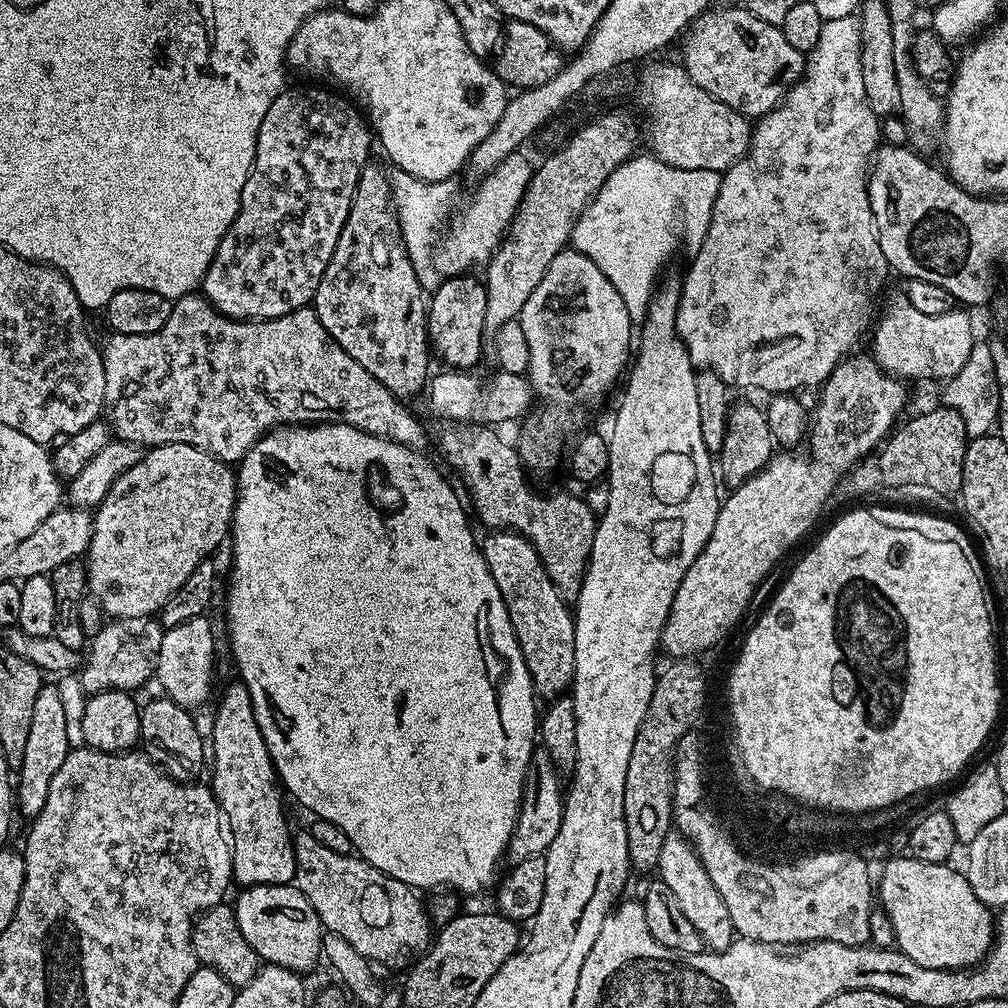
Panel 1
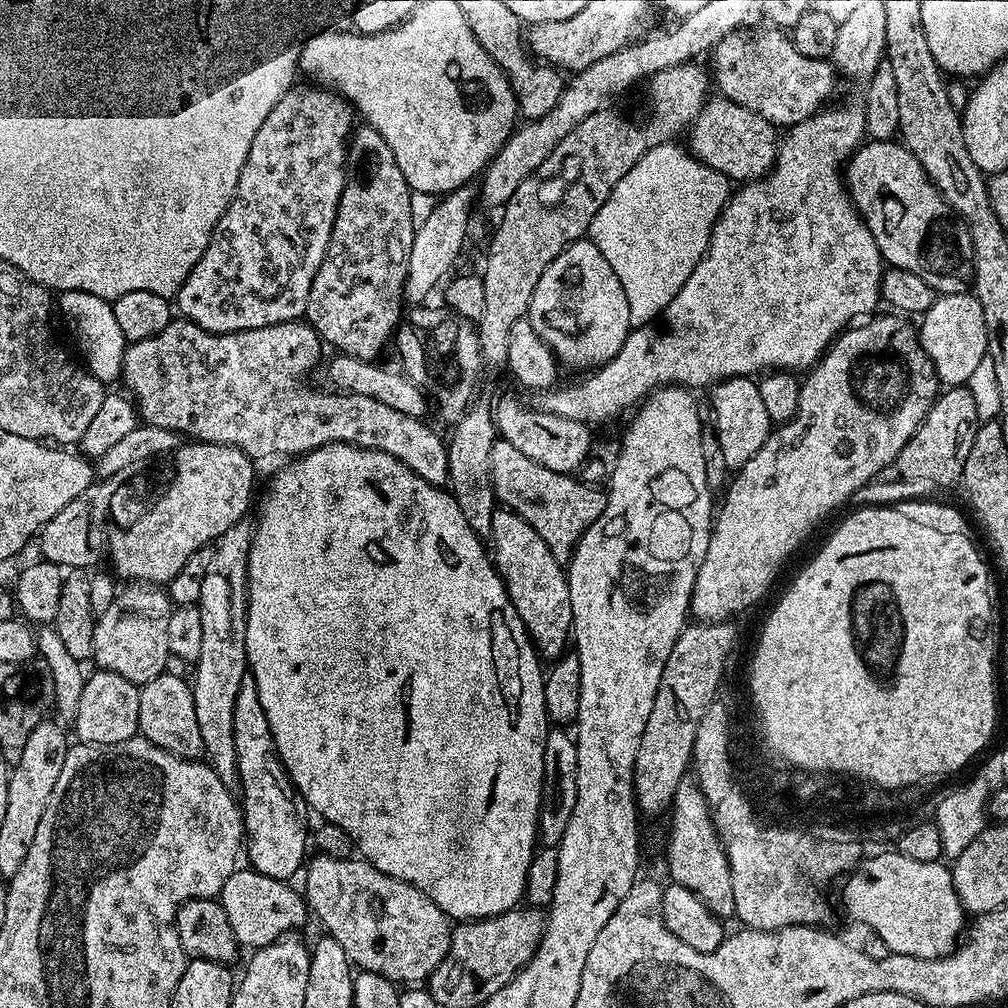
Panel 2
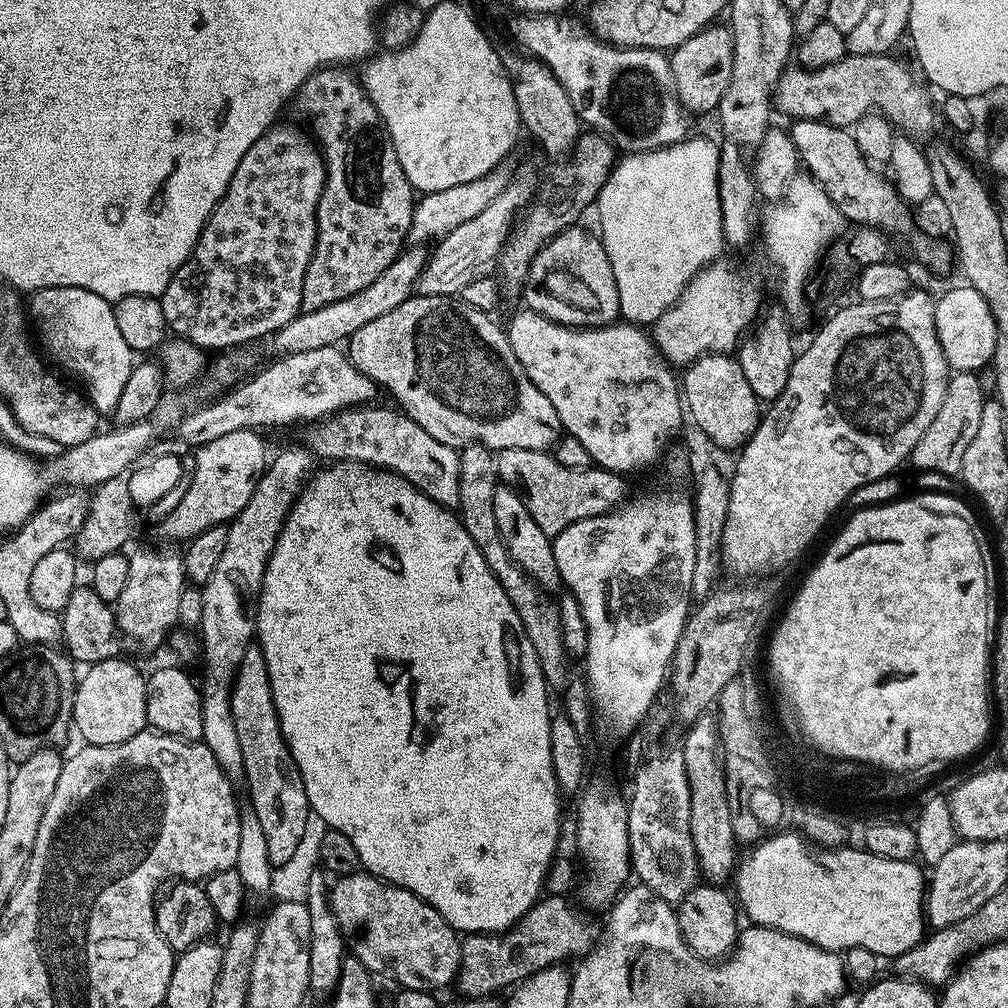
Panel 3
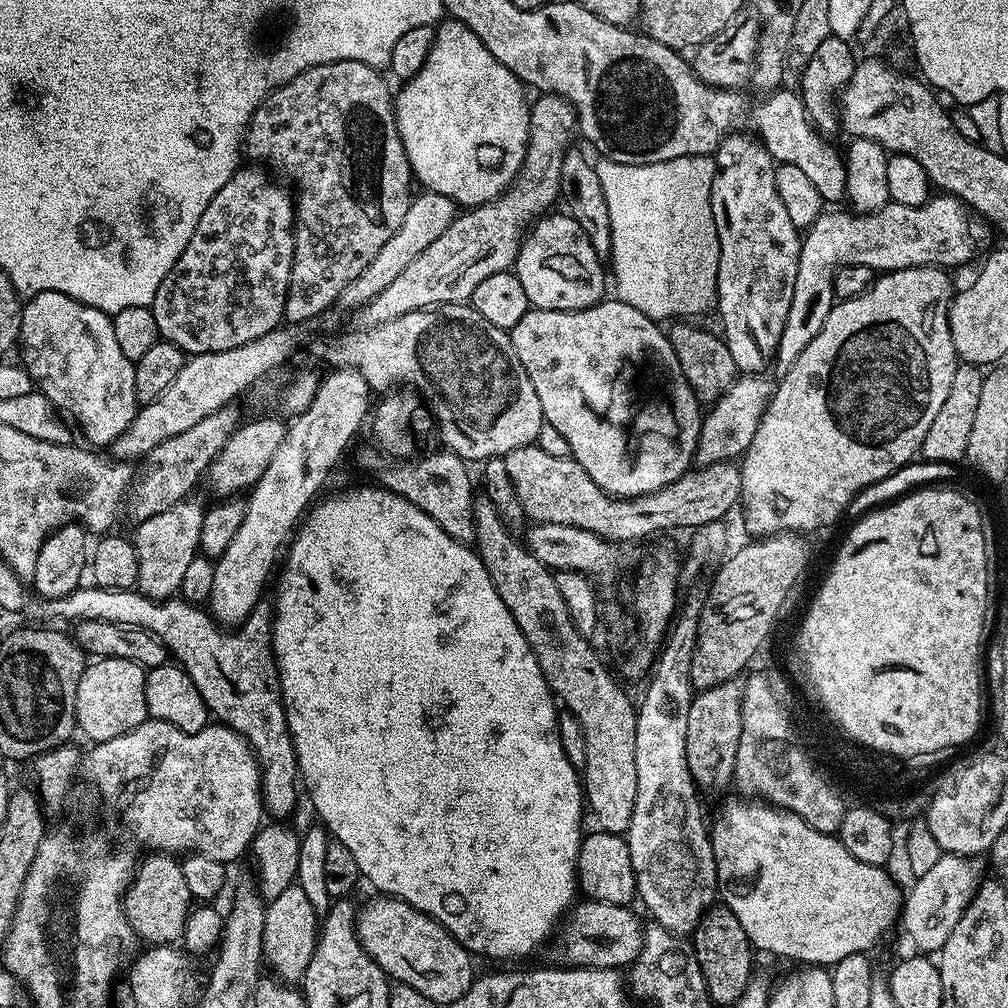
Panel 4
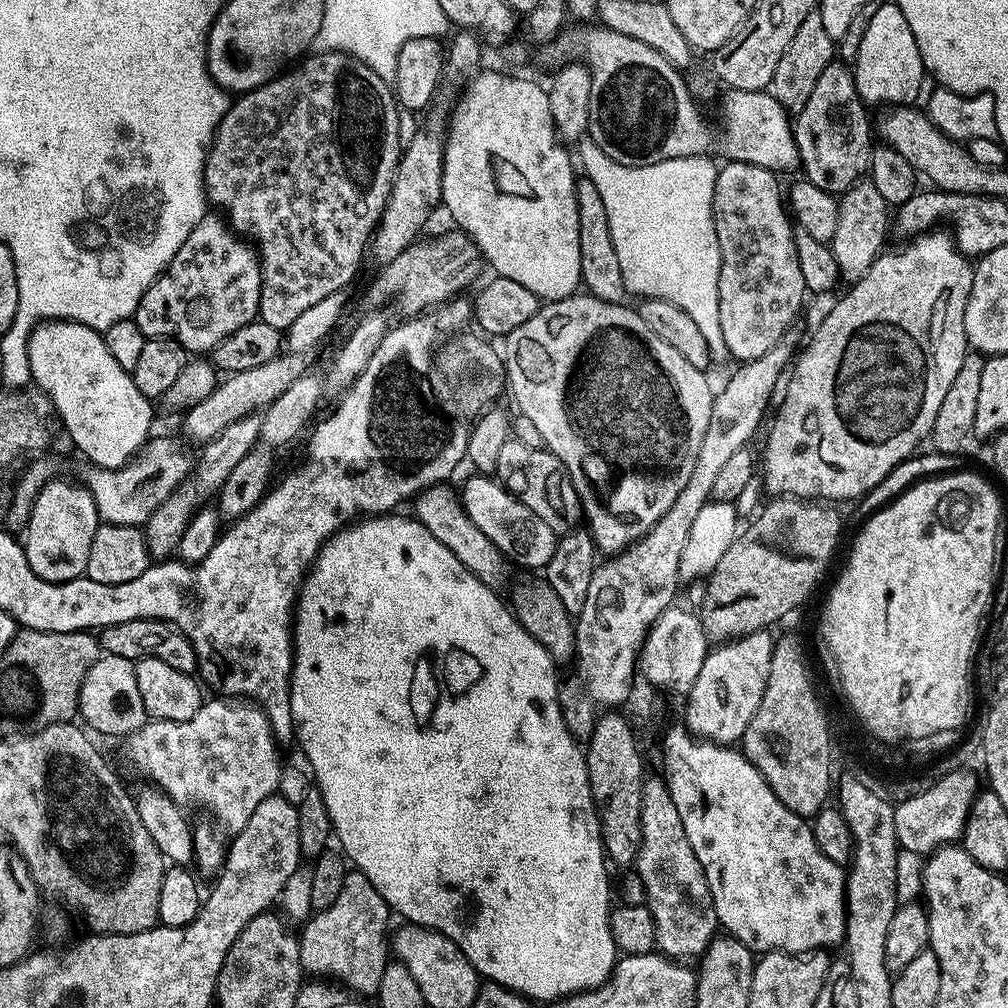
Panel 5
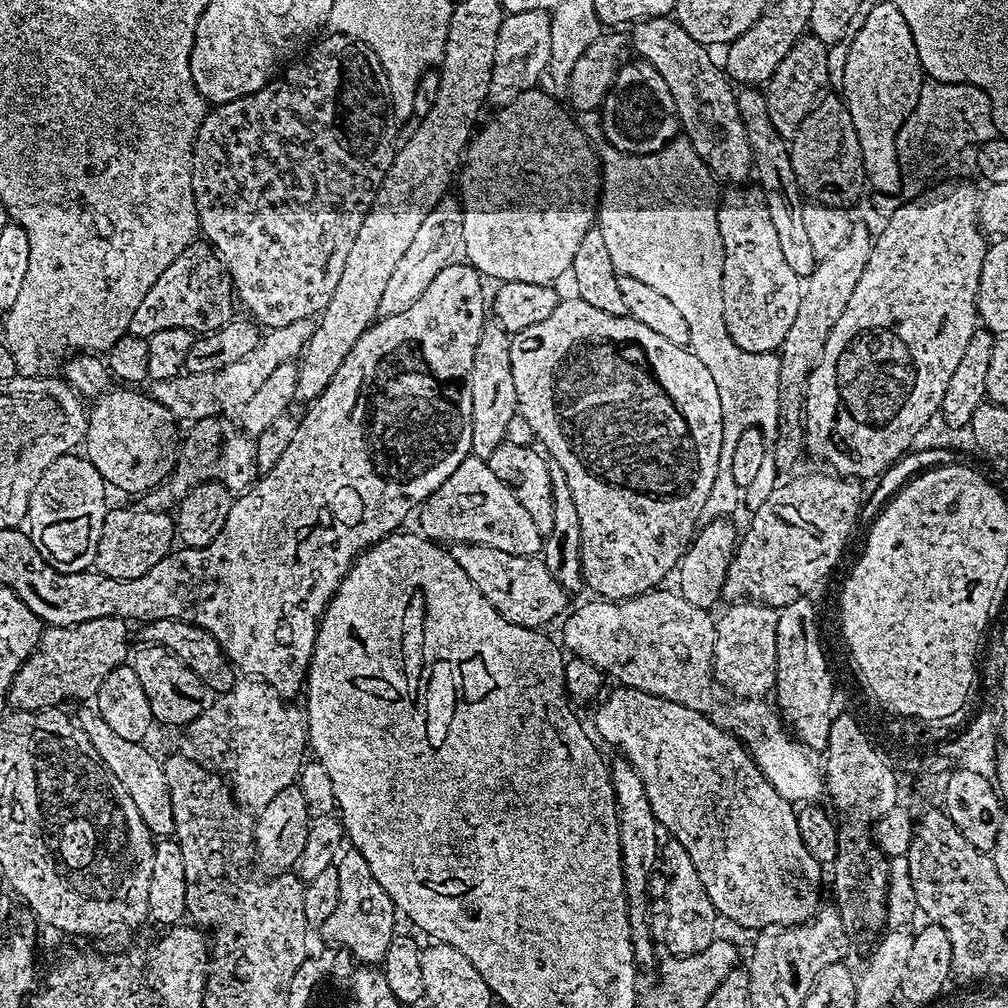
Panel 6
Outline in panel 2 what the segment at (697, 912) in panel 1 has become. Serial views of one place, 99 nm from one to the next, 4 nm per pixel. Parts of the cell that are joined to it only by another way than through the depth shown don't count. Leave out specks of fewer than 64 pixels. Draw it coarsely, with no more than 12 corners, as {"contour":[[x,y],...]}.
{"contour":[[685,778],[672,799],[671,883],[733,917],[734,882],[706,798]]}

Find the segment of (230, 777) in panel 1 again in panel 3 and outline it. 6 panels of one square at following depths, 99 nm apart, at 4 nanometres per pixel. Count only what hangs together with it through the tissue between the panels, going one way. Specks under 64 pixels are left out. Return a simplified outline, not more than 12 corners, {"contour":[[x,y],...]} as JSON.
{"contour":[[259,646],[232,682],[247,795],[274,866],[295,858],[310,809]]}

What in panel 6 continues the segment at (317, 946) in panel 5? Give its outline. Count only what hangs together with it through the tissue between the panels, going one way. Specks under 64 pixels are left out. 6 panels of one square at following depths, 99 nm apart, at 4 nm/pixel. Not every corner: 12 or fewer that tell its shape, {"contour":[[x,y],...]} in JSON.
{"contour":[[341,851],[325,945],[379,965],[396,904],[360,852]]}

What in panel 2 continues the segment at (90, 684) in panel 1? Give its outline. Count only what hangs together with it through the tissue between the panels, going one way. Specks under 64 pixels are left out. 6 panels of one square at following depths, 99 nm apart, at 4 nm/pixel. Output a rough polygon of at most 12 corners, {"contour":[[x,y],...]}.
{"contour":[[121,587],[96,617],[94,664],[142,686],[165,675],[163,587]]}

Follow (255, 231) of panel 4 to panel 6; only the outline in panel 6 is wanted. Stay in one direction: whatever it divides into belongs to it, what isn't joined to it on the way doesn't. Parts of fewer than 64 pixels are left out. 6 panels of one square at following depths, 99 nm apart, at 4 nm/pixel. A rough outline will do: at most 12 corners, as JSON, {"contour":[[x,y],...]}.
{"contour":[[193,242],[145,287],[126,328],[213,332],[234,285],[211,244]]}

